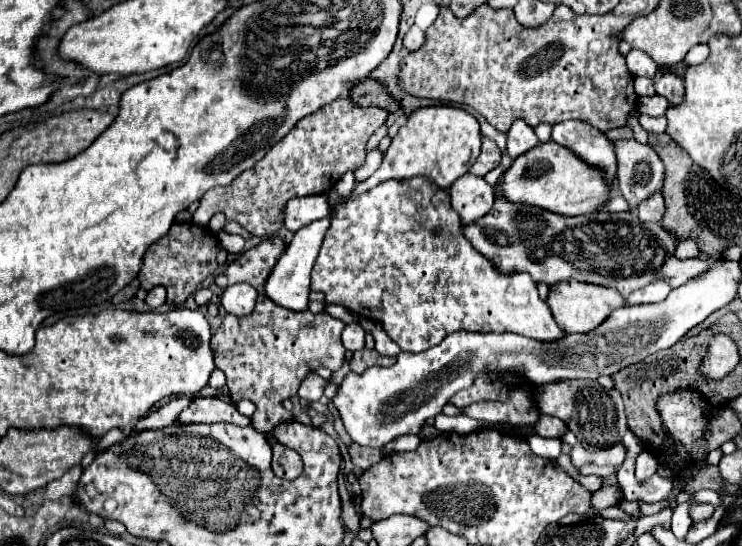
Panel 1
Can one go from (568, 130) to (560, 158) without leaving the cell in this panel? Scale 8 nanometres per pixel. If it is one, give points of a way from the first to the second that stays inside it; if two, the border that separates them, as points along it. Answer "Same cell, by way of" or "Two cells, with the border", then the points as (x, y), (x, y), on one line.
Two cells, with the border (551, 140), (555, 141), (556, 144), (562, 145), (564, 148), (571, 149), (573, 153), (576, 153), (576, 156), (580, 157), (580, 160), (599, 168)

